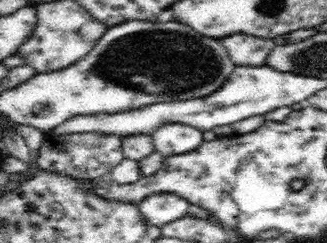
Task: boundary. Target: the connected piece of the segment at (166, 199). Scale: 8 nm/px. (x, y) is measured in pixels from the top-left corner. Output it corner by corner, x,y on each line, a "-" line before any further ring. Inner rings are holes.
154,193
144,197
136,206
142,217
162,227
187,215
190,203
173,193

